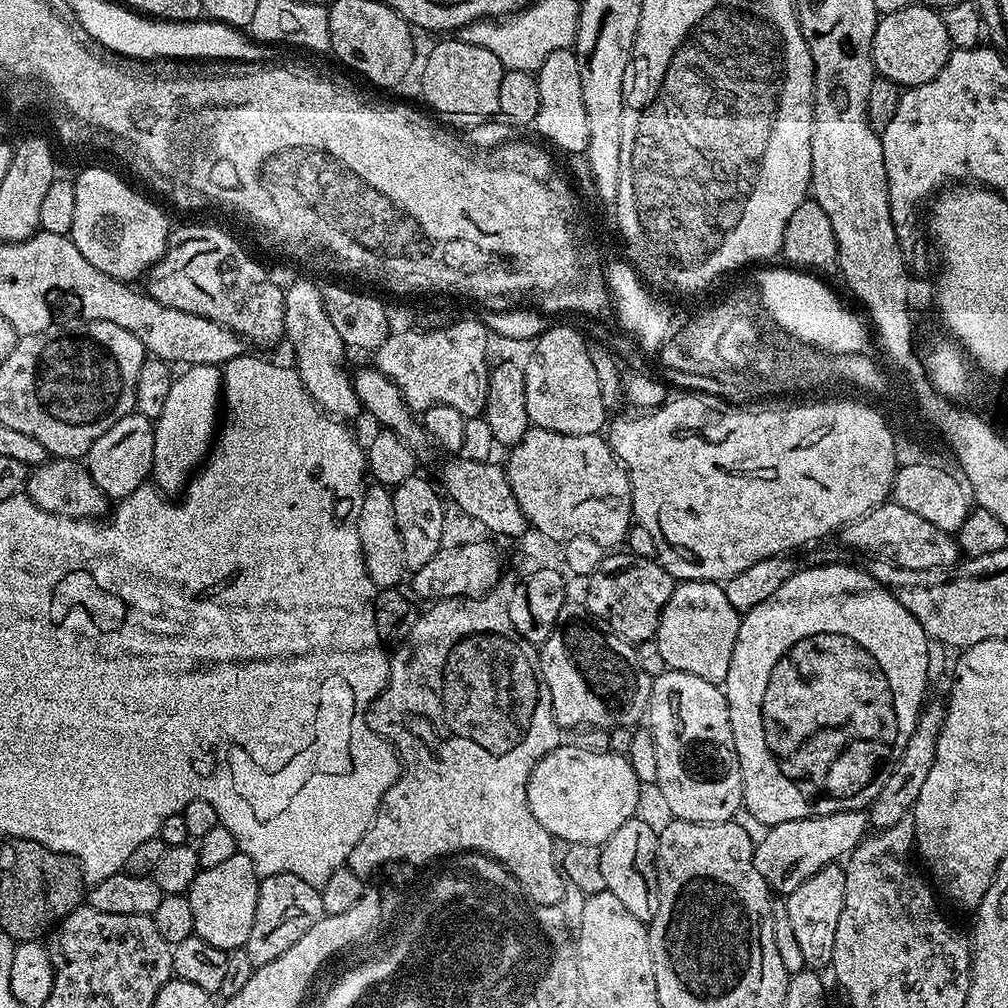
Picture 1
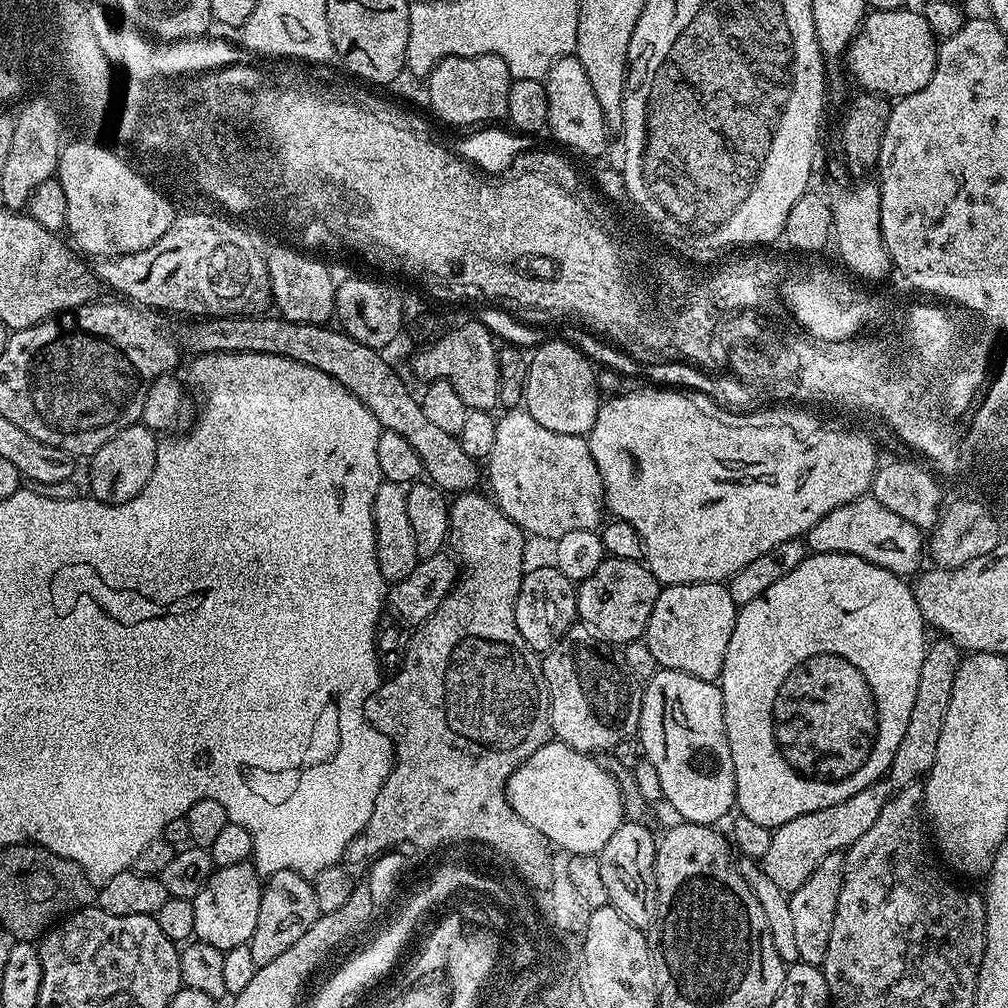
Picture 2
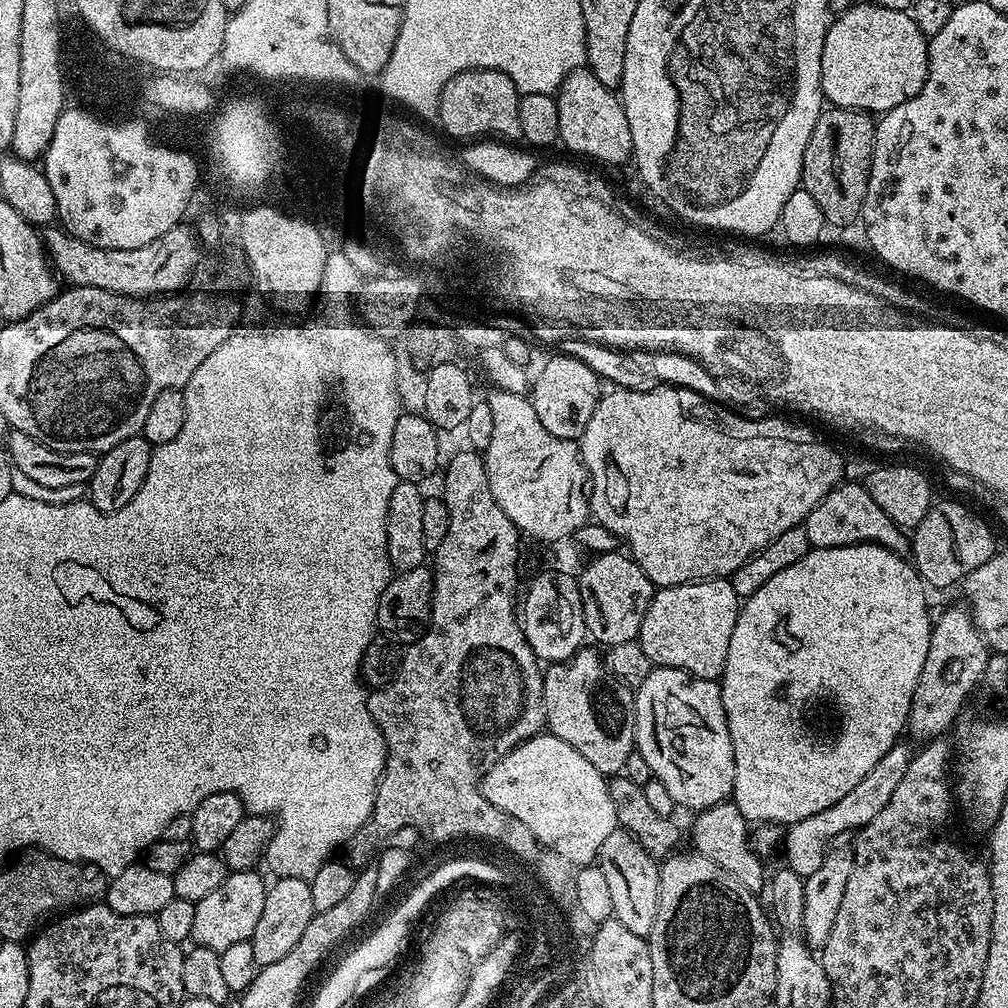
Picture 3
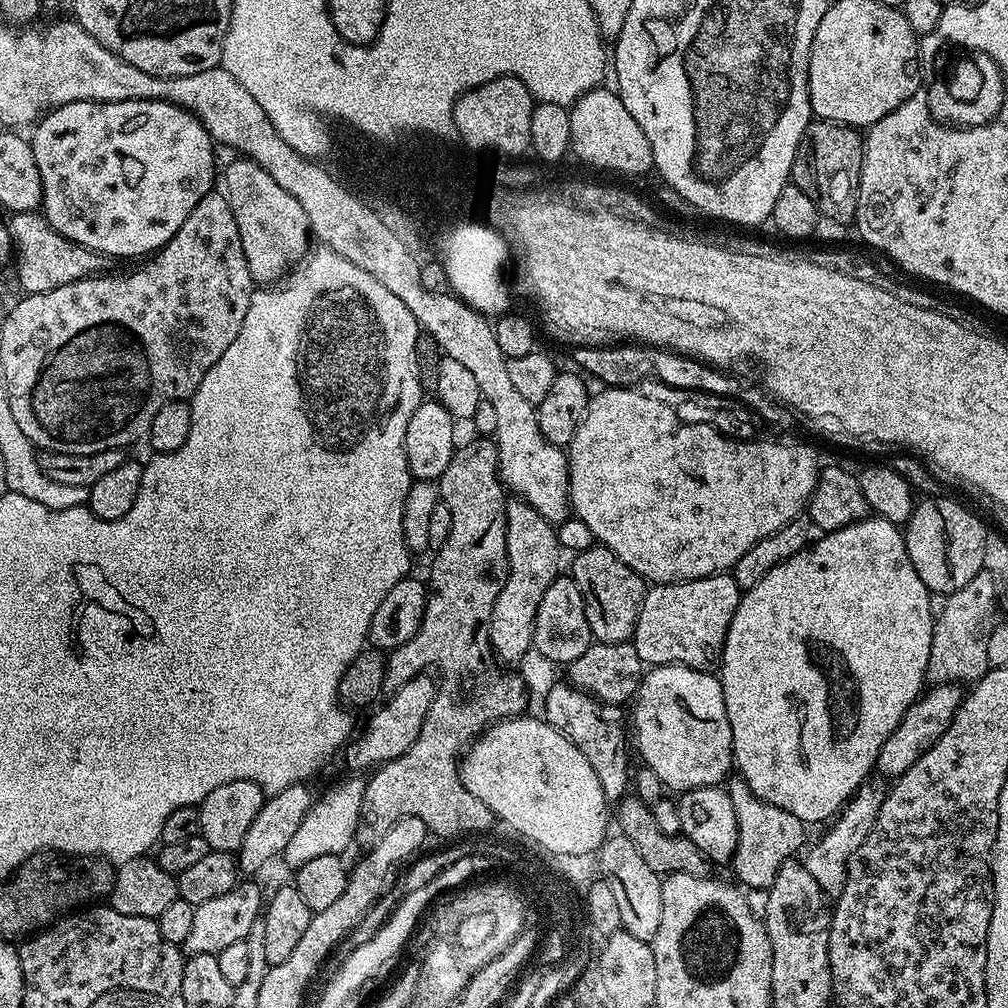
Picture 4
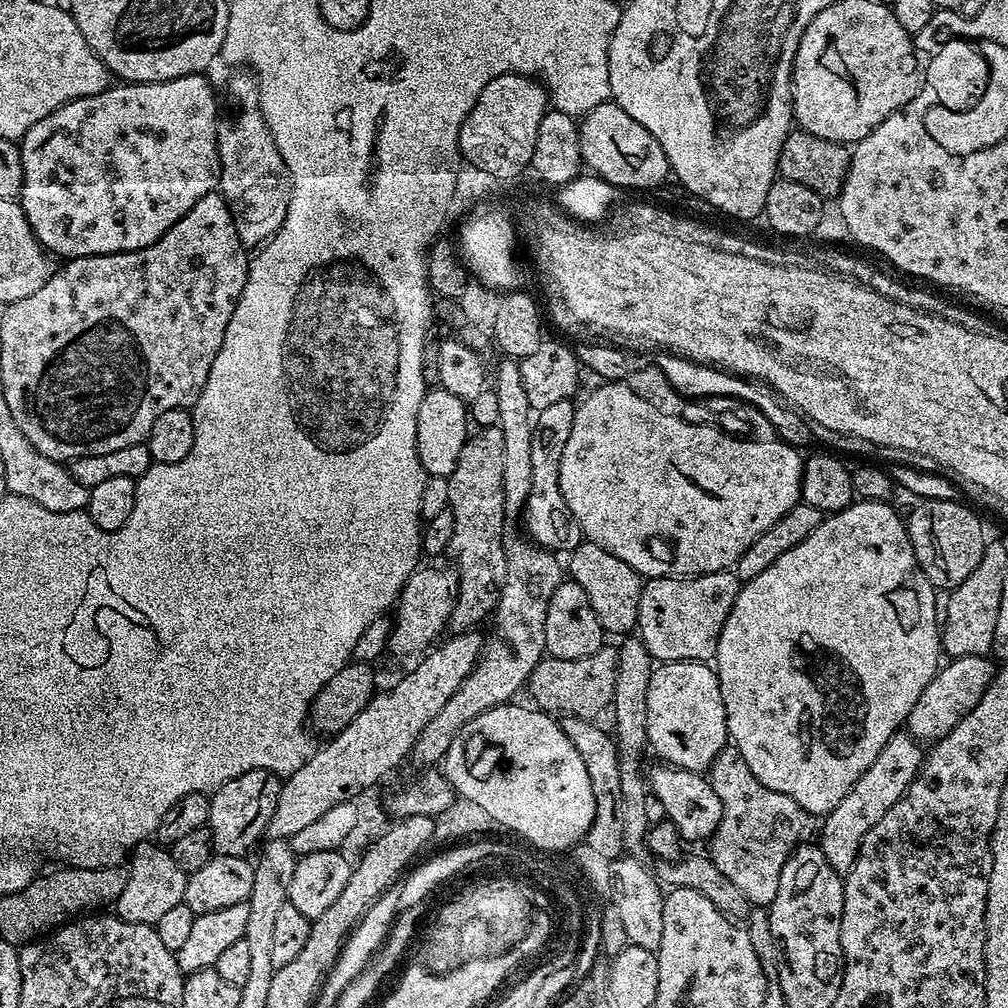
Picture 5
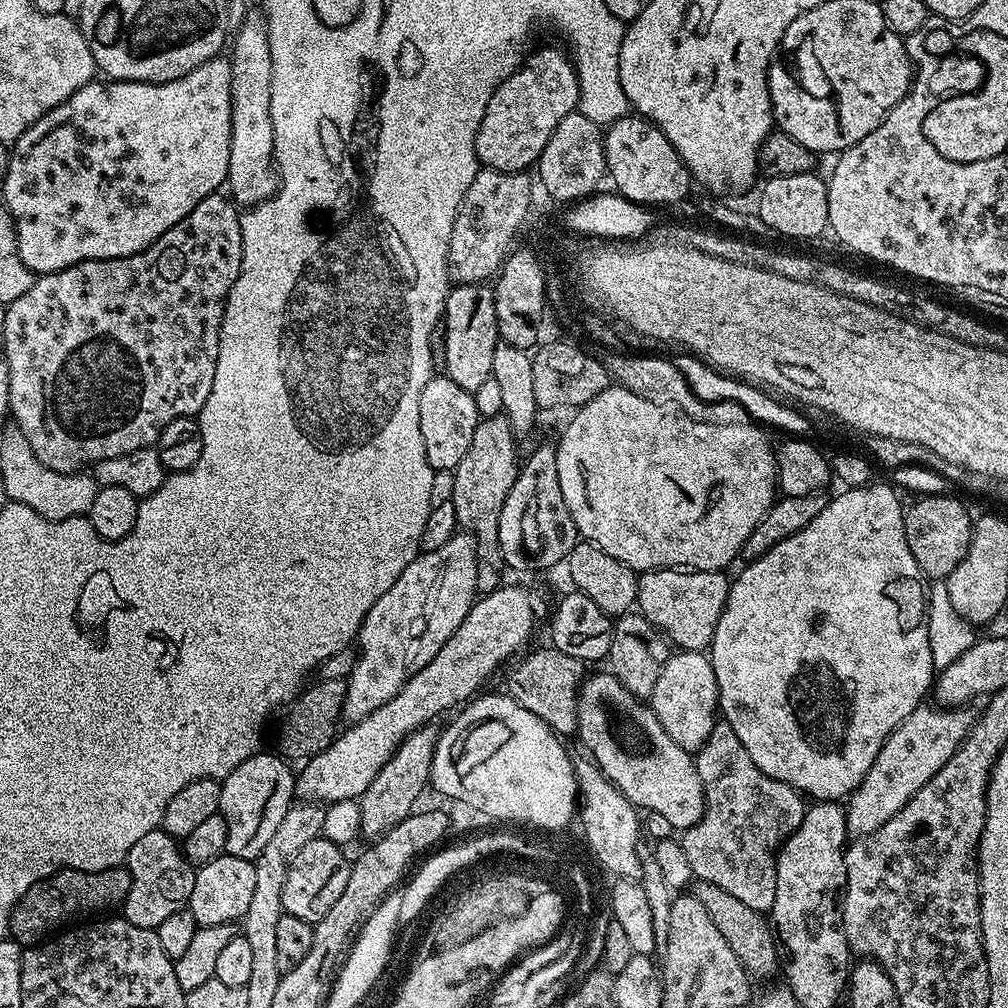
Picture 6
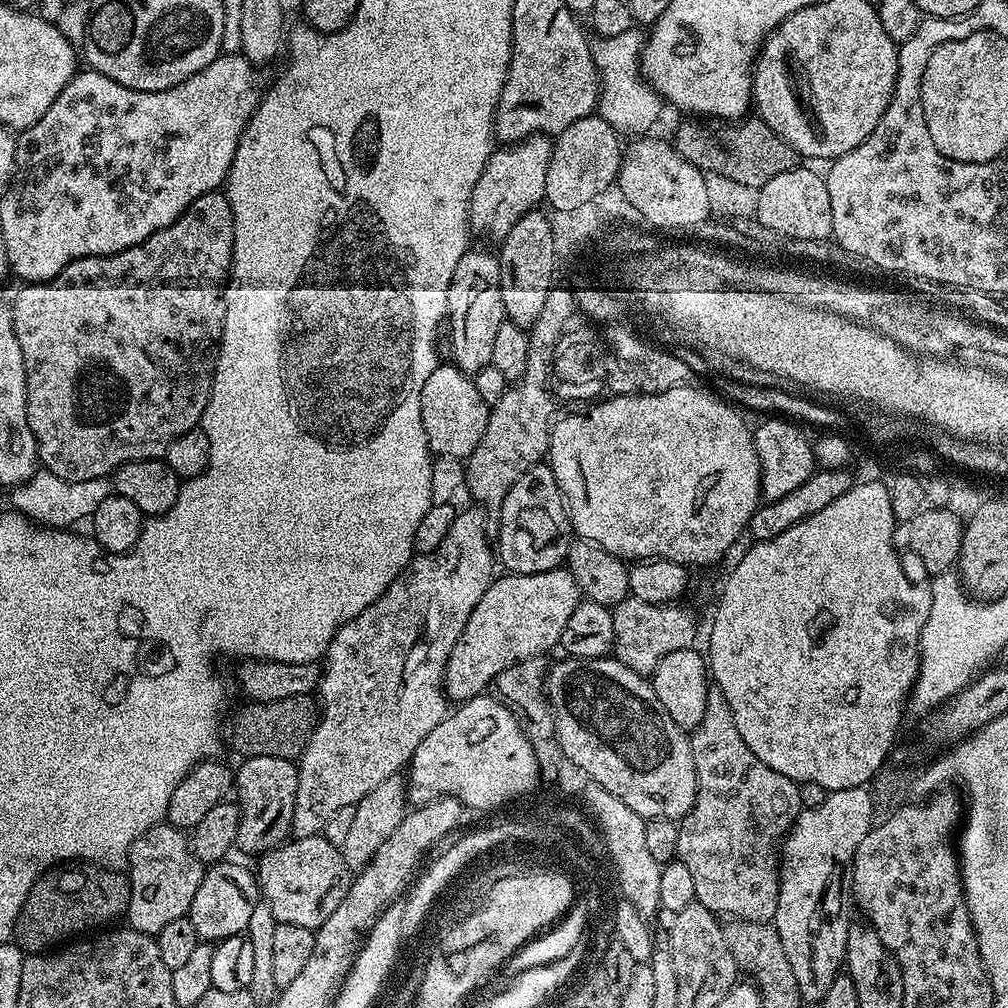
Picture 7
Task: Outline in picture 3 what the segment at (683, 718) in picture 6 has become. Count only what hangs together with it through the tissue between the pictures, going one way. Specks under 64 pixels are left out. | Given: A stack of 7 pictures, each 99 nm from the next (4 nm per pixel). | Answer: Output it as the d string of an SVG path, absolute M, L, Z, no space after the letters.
M653 667L652 672L640 686L635 689L636 697L636 747L635 751L642 754L642 758L646 758L646 762L650 765L650 770L654 779L662 782L662 786L666 786L666 790L670 794L670 798L674 798L674 802L681 809L692 808L691 810L699 810L701 808L709 808L715 804L725 803L731 797L732 787L734 786L734 746L730 742L730 730L726 722L726 710L722 706L722 694L720 693L720 685L715 680L703 680L697 676L692 676L689 672L683 672L677 668L661 668Z

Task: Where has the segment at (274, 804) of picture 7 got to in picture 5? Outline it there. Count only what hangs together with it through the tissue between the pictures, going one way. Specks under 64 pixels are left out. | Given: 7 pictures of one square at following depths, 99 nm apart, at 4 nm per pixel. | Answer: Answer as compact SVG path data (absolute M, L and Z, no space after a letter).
M250 770L246 774L238 774L238 778L230 778L230 782L211 793L207 828L212 835L215 855L248 856L251 848L255 849L265 839L268 823L274 816L274 806L278 806L281 783L281 777L270 770Z

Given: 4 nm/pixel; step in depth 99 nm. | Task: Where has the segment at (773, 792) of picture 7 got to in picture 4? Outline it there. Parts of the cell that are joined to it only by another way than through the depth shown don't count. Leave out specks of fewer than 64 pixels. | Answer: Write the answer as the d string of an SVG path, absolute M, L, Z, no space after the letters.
M739 774L733 775L727 781L726 791L730 802L734 802L734 814L738 818L738 846L732 855L730 868L736 871L735 879L745 889L767 889L774 882L781 866L793 859L800 847L805 847L806 826L787 810L778 810L778 806L760 800L758 794L750 790L744 777Z

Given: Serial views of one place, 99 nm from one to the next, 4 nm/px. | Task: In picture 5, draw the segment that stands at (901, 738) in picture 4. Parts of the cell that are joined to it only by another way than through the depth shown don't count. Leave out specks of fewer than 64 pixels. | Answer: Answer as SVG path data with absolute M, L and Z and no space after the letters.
M957 656L949 659L934 674L934 678L930 678L930 686L922 690L918 702L914 702L914 710L910 710L906 721L908 735L921 742L935 742L941 736L950 734L950 730L954 730L954 726L958 726L958 722L962 722L962 718L974 710L974 706L978 706L993 675L994 664L988 656Z

